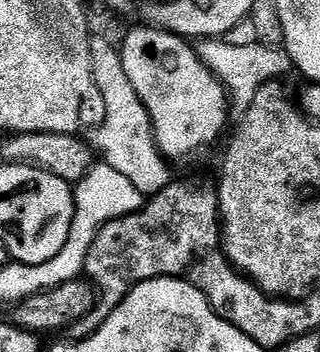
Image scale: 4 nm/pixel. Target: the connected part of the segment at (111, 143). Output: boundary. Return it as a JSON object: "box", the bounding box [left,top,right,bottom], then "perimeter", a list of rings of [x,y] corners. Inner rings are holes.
{"box":[89,37,173,196],"perimeter":[[[92,37],[91,55],[95,83],[97,88],[101,88],[101,96],[105,96],[105,120],[95,127],[89,145],[104,163],[121,172],[139,192],[146,196],[160,194],[171,185],[173,175],[167,167],[170,166],[168,159],[163,157],[155,142],[155,129],[149,112],[133,84],[129,84],[129,76],[125,76],[125,64],[121,64],[116,43],[107,38]]]}

